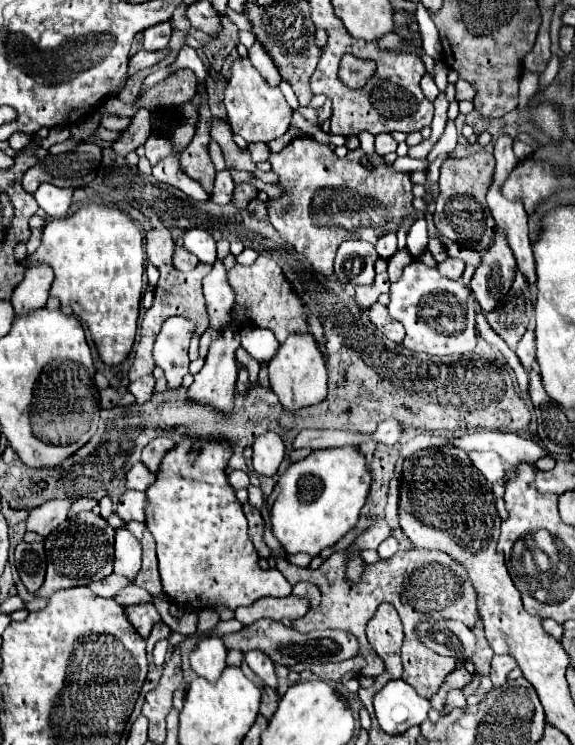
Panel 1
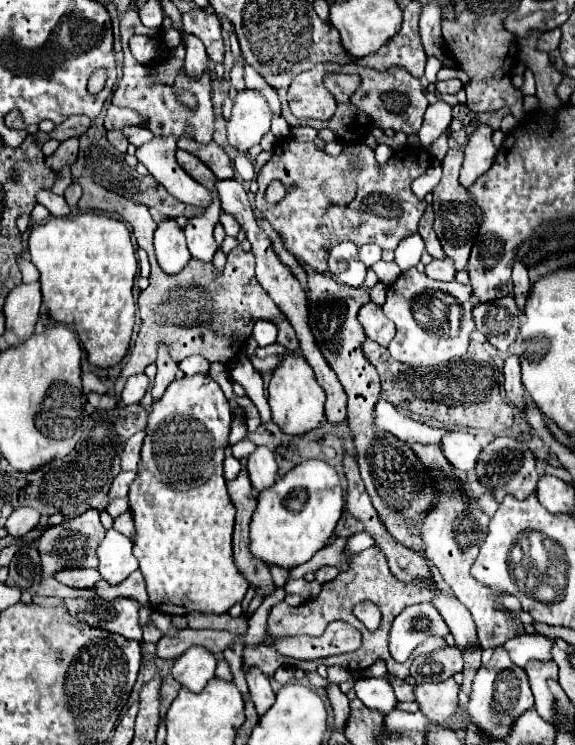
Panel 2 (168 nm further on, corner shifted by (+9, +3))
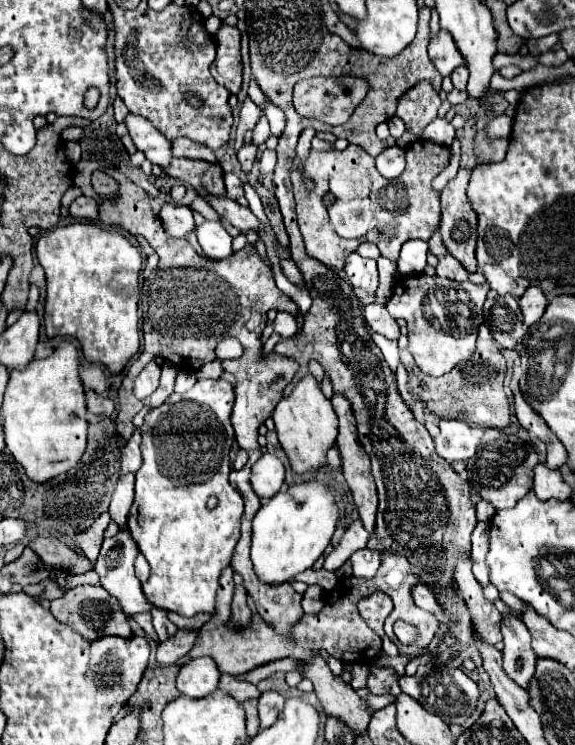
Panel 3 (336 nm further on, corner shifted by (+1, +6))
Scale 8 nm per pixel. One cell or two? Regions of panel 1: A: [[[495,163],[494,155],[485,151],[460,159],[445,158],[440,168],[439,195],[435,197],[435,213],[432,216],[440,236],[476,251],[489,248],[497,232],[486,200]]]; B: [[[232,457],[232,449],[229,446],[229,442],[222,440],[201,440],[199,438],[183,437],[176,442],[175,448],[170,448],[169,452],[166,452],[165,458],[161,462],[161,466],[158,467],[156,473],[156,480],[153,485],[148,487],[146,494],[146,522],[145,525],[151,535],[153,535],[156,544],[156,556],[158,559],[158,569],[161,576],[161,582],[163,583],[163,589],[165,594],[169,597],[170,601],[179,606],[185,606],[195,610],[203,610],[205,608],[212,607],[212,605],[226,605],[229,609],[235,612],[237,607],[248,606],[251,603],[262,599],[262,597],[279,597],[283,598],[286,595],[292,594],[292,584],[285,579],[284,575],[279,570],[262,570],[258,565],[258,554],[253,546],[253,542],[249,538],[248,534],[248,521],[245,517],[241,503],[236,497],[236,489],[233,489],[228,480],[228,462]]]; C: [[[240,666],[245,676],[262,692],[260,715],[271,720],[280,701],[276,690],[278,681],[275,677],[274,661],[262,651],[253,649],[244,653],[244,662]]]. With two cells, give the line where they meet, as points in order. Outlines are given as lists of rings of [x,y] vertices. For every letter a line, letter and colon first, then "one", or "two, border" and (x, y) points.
A: one
B: one
C: two, border (245, 661), (266, 684), (275, 689)

